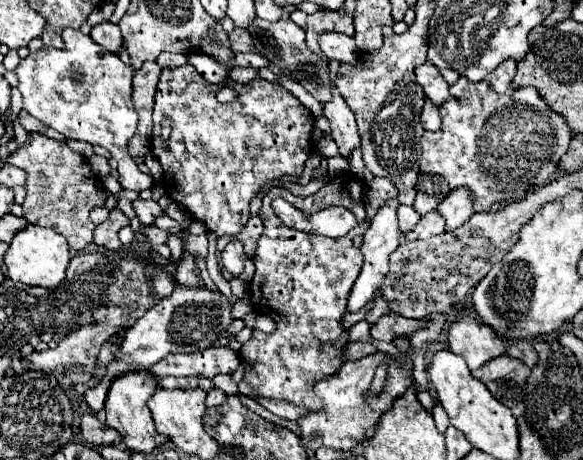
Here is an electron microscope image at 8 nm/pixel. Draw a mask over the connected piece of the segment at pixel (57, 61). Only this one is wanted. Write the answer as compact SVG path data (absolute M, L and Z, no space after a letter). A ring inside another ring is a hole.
M66 28L62 32L62 40L62 50L44 46L42 50L20 60L16 74L18 90L24 98L24 110L66 138L104 146L118 162L116 170L122 188L136 192L152 188L152 176L140 172L136 162L126 152L128 140L134 136L138 124L138 114L132 106L134 70L116 54L100 48L80 30ZM74 74L80 74L82 78L74 80Z

